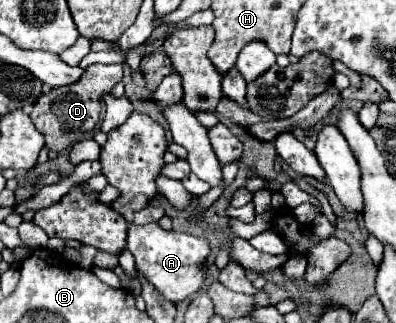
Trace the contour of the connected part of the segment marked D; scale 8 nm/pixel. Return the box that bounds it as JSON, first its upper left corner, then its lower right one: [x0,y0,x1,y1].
[31,64,123,154]

